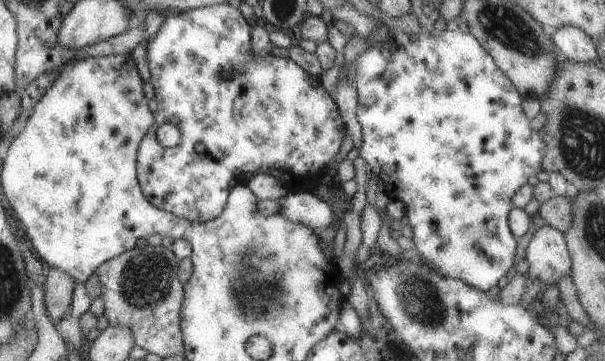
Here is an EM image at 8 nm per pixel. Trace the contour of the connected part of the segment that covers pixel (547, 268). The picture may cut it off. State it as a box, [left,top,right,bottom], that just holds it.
[526,225,572,285]

